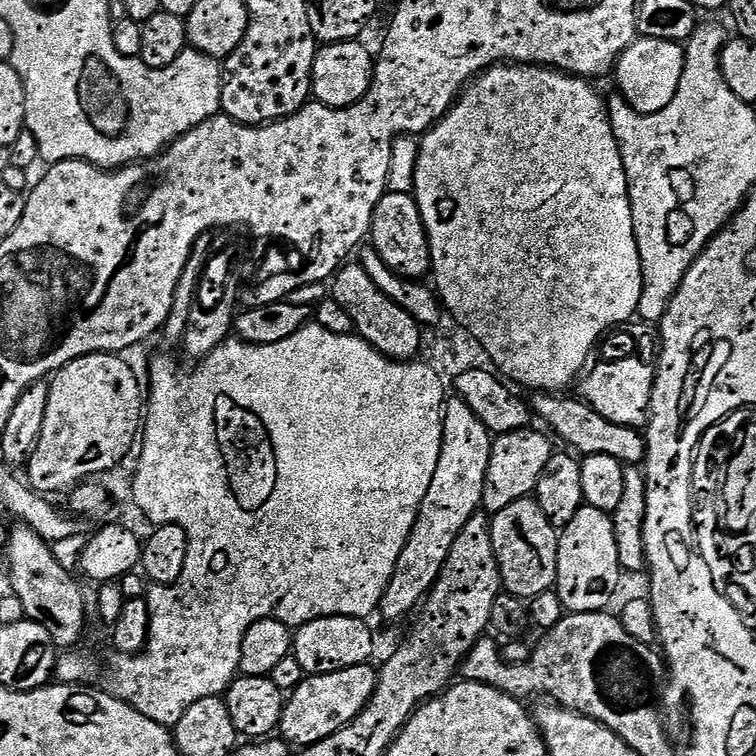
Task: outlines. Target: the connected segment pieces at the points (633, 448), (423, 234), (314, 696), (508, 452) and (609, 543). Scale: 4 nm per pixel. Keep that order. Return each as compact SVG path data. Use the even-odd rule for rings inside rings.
M536 394L530 400L531 411L541 416L566 443L573 453L581 457L594 454L610 454L610 458L618 458L625 466L636 466L643 461L646 455L646 440L637 429L618 426L602 414L598 414L586 403L576 400L563 400L560 394Z
M396 190L400 192L389 191L387 194L381 195L380 200L376 204L374 210L374 218L372 219L372 231L370 233L370 244L375 248L378 255L381 256L382 262L401 277L407 278L424 278L432 272L432 251L428 245L428 232L424 229L424 223L420 217L420 207L416 205L415 195L406 193L404 190Z
M371 663L359 664L341 672L304 678L297 686L296 693L287 697L284 716L280 719L279 735L289 745L300 744L299 747L305 749L330 738L352 723L376 693L378 672L372 667Z
M525 430L497 435L492 442L488 477L484 483L483 511L495 514L514 502L531 497L536 491L554 453L554 447L540 432Z
M583 506L574 515L574 520L562 529L559 537L558 574L554 591L563 607L569 613L611 609L622 577L611 515L597 508Z

